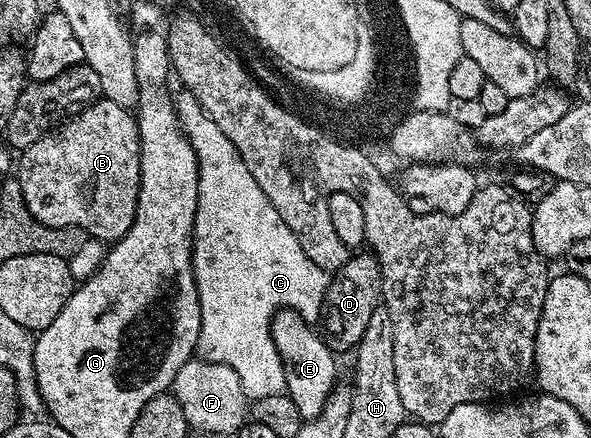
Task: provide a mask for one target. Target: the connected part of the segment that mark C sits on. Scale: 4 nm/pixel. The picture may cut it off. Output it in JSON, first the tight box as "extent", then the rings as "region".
{"extent":[174,91,329,399],"region":[[[179,91],[174,94],[175,112],[187,142],[193,147],[199,164],[199,190],[197,191],[197,215],[195,234],[191,240],[191,270],[197,283],[197,295],[201,299],[201,331],[198,356],[213,363],[223,363],[237,371],[237,379],[243,381],[243,392],[254,399],[265,395],[277,395],[286,390],[283,361],[271,338],[271,321],[279,309],[292,309],[302,317],[318,318],[323,312],[323,300],[329,275],[297,243],[297,235],[285,227],[285,219],[277,215],[277,207],[265,199],[265,191],[257,187],[257,179],[249,175],[245,159],[229,143],[221,127],[209,119],[209,115],[197,103],[192,93]]]}

